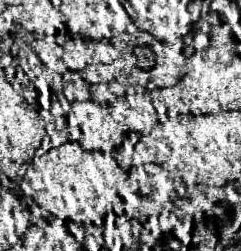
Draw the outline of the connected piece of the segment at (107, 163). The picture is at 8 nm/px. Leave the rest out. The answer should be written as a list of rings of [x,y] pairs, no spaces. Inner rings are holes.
[[[65,141],[63,145],[33,157],[27,163],[20,188],[23,195],[31,197],[41,209],[57,219],[93,227],[101,227],[105,215],[125,201],[123,193],[127,195],[125,173],[117,161],[109,153],[83,151],[77,141]]]

